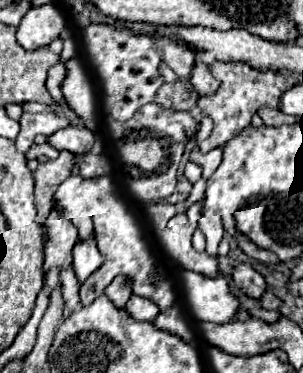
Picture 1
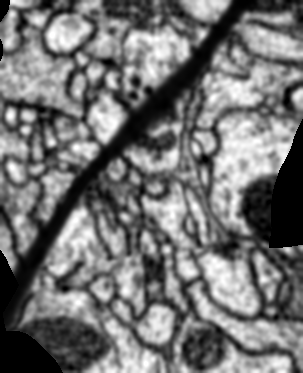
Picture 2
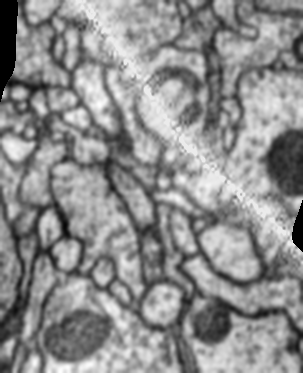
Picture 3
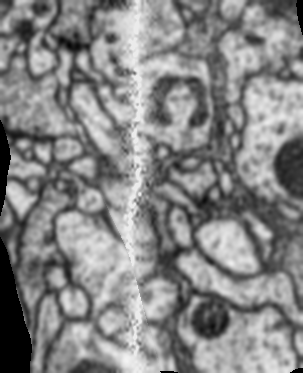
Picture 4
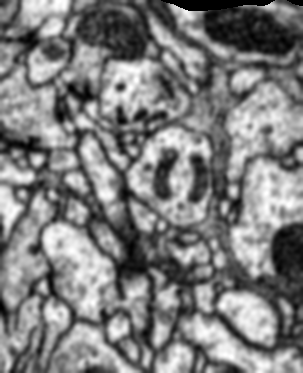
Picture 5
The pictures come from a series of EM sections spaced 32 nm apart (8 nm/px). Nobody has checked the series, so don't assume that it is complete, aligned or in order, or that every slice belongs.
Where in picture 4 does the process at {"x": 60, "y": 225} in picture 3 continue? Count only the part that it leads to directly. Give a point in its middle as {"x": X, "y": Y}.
{"x": 57, "y": 277}

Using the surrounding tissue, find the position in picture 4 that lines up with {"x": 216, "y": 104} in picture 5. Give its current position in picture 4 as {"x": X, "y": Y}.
{"x": 209, "y": 27}

